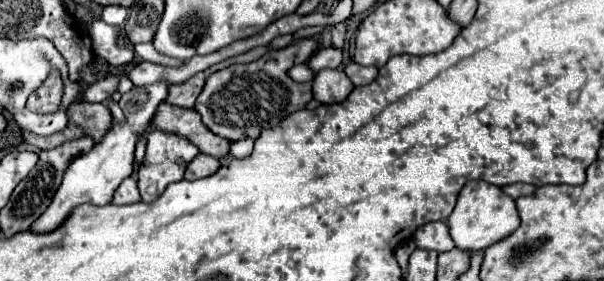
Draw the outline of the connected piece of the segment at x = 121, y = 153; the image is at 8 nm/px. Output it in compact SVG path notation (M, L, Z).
M156 82L156 84L148 84L148 86L134 86L130 92L122 94L120 108L122 108L126 120L112 122L110 130L104 134L106 138L102 138L98 144L94 144L90 152L86 152L70 162L70 166L64 172L64 180L62 180L60 188L56 190L56 196L52 198L52 206L38 218L38 222L34 222L34 226L30 230L38 230L38 232L54 230L54 226L58 226L66 220L66 214L70 214L70 210L74 206L84 204L84 202L98 204L98 206L110 204L114 190L120 186L120 182L124 178L128 178L132 174L136 142L142 136L146 136L148 130L152 128L152 118L154 118L158 106L166 100L166 96L168 96L166 82Z

